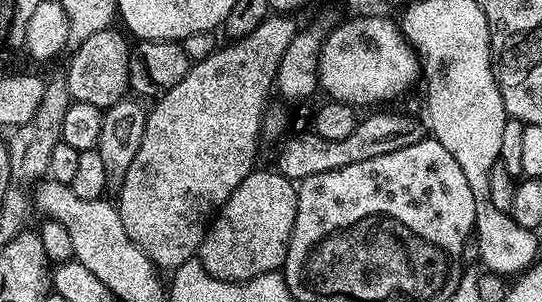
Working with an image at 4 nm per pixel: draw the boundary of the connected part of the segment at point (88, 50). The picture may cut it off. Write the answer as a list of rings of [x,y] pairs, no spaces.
[[[110,28],[87,36],[87,40],[76,43],[69,67],[63,81],[69,89],[69,97],[74,102],[86,102],[102,108],[116,104],[126,97],[129,90],[129,51],[130,43],[125,43],[126,35],[120,29]]]

